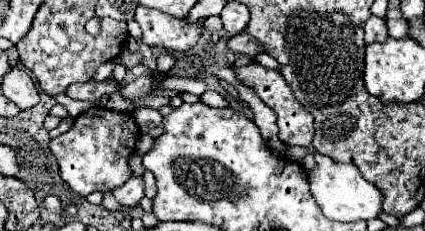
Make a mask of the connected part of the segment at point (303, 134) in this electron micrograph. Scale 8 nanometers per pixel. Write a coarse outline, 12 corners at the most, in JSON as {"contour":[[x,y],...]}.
{"contour":[[251,63],[237,71],[277,113],[279,139],[309,147],[313,115],[279,71]]}

